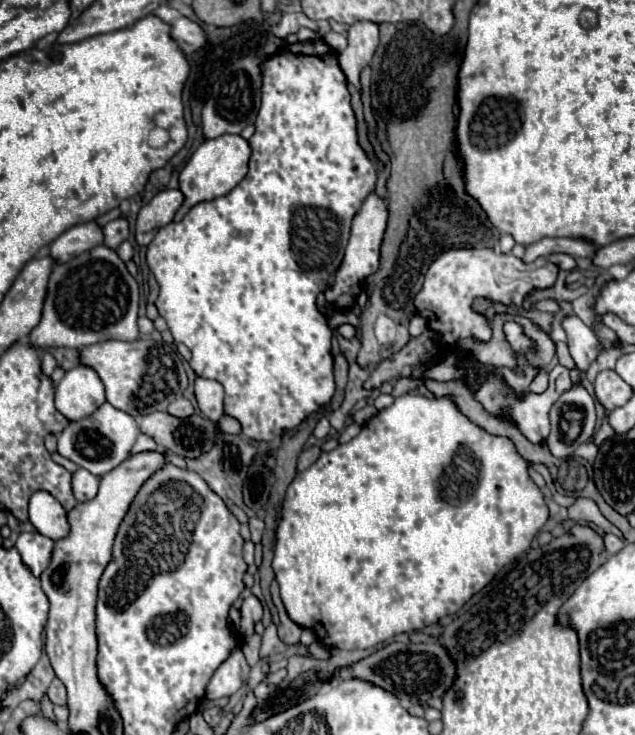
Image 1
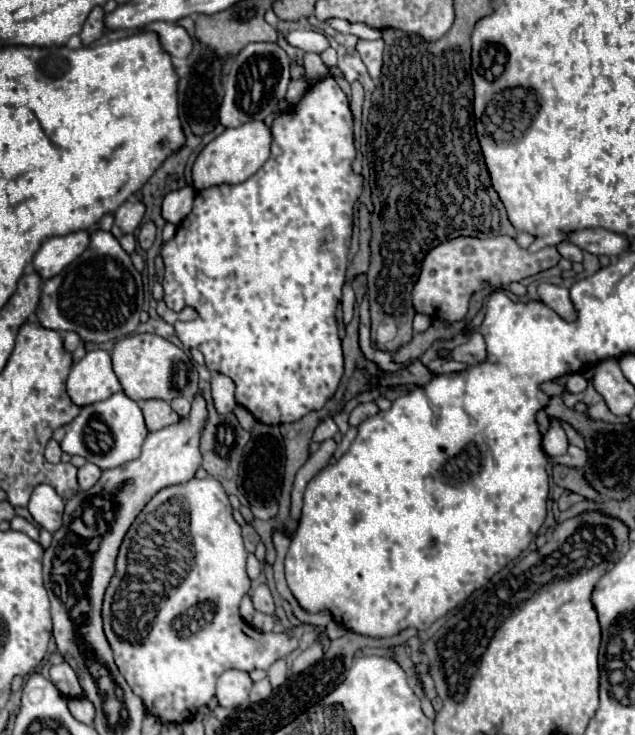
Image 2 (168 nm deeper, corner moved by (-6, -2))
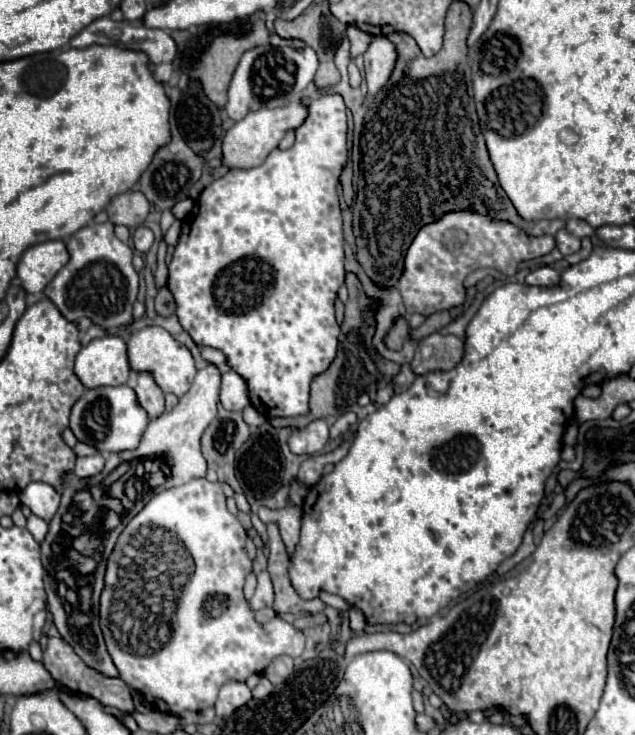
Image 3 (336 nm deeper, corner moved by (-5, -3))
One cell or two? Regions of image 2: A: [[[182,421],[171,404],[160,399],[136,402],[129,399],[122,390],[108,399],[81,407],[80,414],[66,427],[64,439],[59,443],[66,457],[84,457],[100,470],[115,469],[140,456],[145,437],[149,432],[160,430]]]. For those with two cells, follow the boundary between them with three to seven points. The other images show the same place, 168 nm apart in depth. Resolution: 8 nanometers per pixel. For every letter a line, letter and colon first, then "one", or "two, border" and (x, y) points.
A: two, border (139, 402), (138, 405), (145, 426), (149, 431)

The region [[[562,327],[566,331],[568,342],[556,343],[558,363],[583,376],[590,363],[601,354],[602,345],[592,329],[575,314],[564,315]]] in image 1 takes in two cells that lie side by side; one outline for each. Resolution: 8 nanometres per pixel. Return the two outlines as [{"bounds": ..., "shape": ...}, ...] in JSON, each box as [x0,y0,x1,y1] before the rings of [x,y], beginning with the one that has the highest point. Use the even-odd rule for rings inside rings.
[{"bounds":[562,314,602,375],"shape":[[[567,314],[562,317],[562,327],[568,337],[570,356],[576,362],[576,373],[584,375],[592,361],[602,352],[602,345],[596,338],[592,329],[584,324],[584,321],[575,314]]]},{"bounds":[555,342,577,372],"shape":[[[562,342],[556,343],[555,355],[557,356],[558,363],[560,363],[560,365],[567,367],[568,370],[571,370],[572,372],[576,372],[577,370],[576,362],[574,362],[574,358],[570,356],[567,343]]]}]

